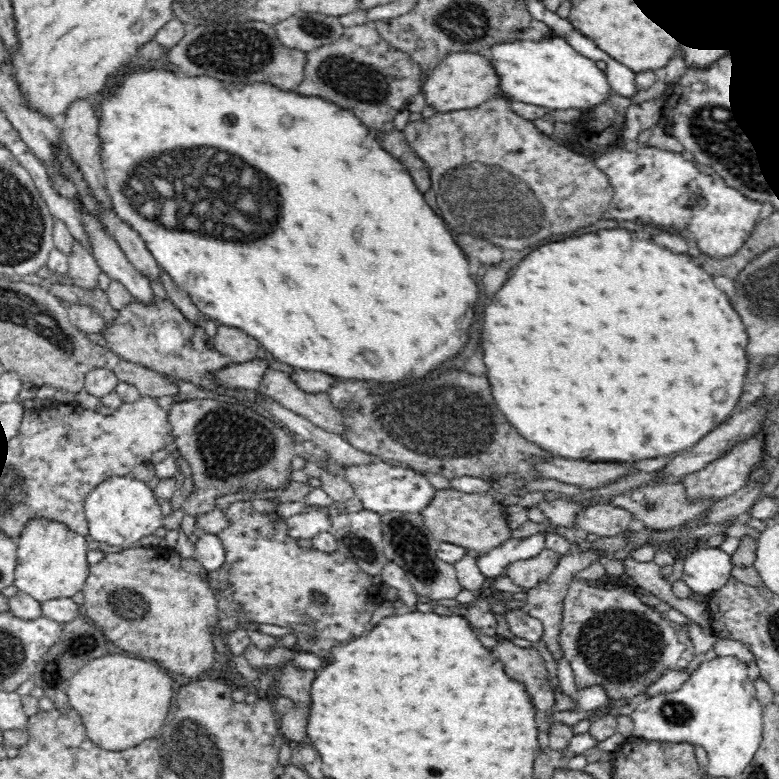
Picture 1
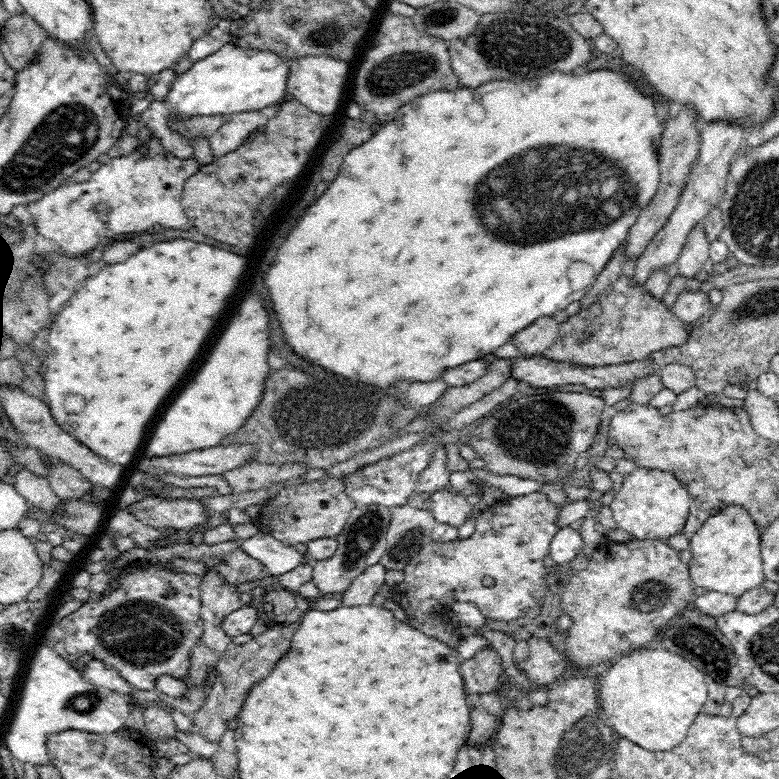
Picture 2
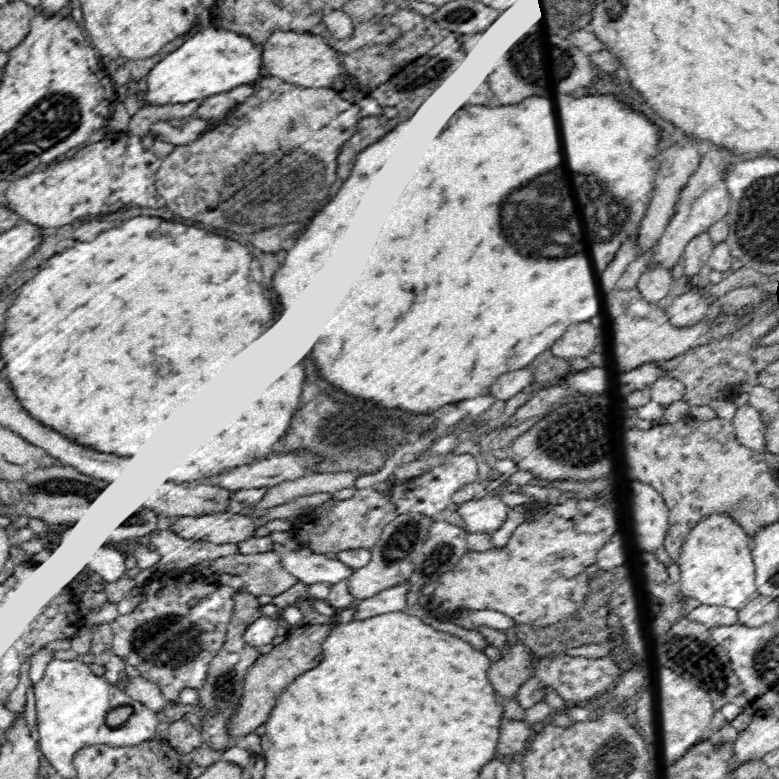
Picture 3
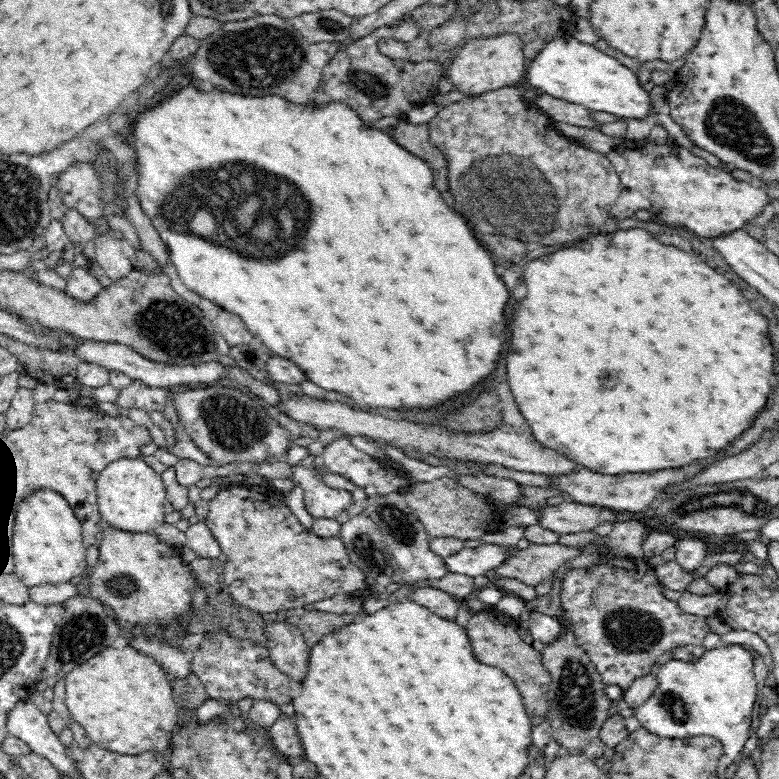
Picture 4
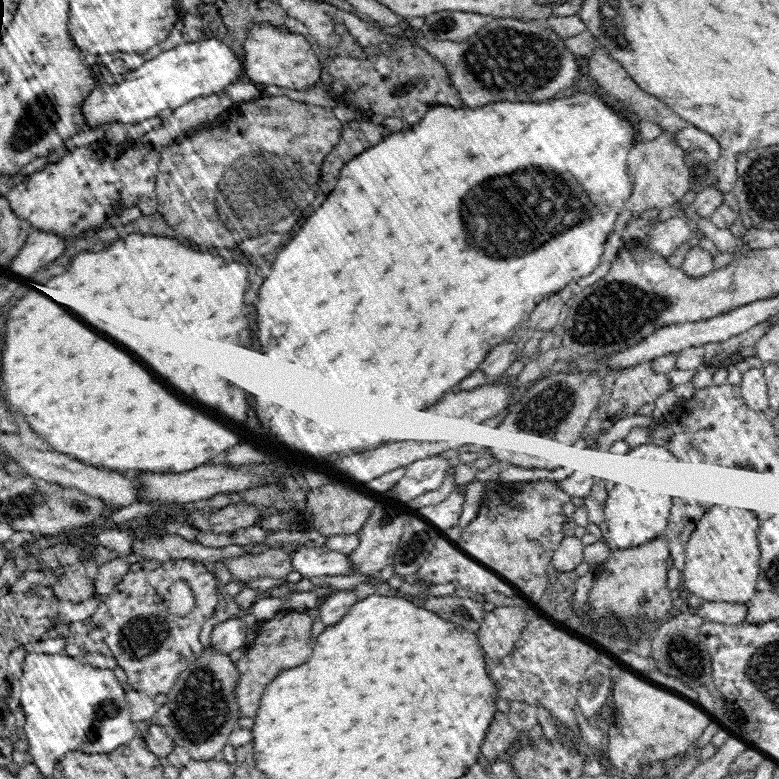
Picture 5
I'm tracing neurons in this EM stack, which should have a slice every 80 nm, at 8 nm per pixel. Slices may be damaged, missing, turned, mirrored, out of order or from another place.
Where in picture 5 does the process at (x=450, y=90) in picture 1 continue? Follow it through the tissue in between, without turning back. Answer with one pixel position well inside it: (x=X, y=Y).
(x=273, y=55)

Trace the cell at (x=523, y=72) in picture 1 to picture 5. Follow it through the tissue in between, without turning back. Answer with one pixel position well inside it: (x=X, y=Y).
(x=193, y=69)

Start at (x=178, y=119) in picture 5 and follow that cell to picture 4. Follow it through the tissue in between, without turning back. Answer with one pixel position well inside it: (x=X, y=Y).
(x=560, y=111)

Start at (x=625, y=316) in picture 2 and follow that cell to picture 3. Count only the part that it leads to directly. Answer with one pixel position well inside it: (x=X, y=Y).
(x=622, y=331)

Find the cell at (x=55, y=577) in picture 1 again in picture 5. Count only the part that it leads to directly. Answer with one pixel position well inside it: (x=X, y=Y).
(x=722, y=562)

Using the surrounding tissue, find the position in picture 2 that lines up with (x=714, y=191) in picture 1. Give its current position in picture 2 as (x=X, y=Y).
(x=78, y=198)

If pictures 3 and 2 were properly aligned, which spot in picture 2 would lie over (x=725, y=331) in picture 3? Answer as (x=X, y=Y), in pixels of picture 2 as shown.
(x=730, y=317)

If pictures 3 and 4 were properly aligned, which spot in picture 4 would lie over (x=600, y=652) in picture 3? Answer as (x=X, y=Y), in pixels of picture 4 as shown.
(x=210, y=644)

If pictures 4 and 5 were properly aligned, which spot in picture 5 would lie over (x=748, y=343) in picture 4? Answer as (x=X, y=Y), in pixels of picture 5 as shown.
(x=36, y=334)

